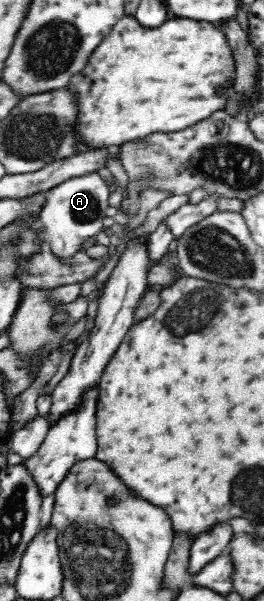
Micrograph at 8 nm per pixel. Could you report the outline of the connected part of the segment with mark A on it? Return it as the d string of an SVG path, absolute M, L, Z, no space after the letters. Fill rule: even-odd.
M96 172L72 176L43 194L45 201L40 209L41 218L47 227L47 240L52 245L51 251L54 254L60 257L74 255L80 243L104 230L104 211L108 208L108 200L113 193L110 184Z

